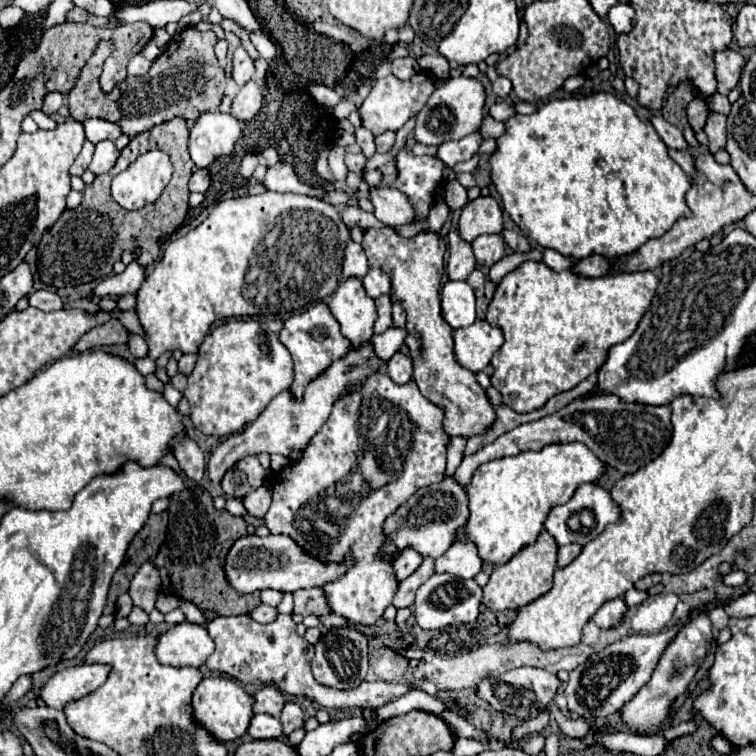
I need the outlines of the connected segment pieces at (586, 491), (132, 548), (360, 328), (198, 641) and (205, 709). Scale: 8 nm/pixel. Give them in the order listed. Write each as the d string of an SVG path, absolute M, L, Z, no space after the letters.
M582 484L576 490L576 494L566 504L554 506L548 512L546 522L544 522L544 530L554 536L554 540L556 540L558 546L572 544L572 542L584 546L586 542L590 542L596 536L600 536L610 522L616 522L618 520L618 514L620 514L620 510L612 502L610 492L606 492L604 488L600 488L598 484Z
M168 512L148 516L142 530L130 542L122 566L116 570L116 574L112 578L104 614L114 614L116 612L116 600L118 600L120 594L128 592L130 582L132 582L134 574L138 572L138 568L158 554L158 550L160 550L164 538L166 538L166 526L168 526Z
M360 278L342 280L330 296L328 306L338 320L342 334L352 342L356 350L370 342L378 314L374 300L366 294Z
M180 622L158 638L156 656L168 666L202 666L214 652L214 640L206 626Z
M226 676L218 678L204 678L192 696L192 708L196 714L196 720L206 726L206 730L212 730L214 738L220 738L222 742L236 740L246 734L250 720L254 716L254 696L250 696L244 686L236 680L230 680Z

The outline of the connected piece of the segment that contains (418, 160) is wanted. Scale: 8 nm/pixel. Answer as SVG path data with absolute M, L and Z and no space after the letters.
M402 150L396 158L396 180L394 186L402 192L416 212L416 222L428 218L430 206L444 184L444 162L432 156L414 156Z

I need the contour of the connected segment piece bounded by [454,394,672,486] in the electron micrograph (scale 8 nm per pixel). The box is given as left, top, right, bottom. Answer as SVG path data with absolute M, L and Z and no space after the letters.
M590 394L570 402L568 406L560 408L550 416L544 416L536 422L522 424L502 434L492 444L486 444L472 456L464 456L462 464L454 474L454 480L466 486L472 474L476 472L476 468L492 458L512 456L512 454L518 454L520 450L540 450L540 446L546 446L548 442L574 442L574 440L584 442L610 468L632 474L642 466L646 466L648 462L652 462L656 456L660 456L662 450L668 446L670 436L672 436L670 406L622 402L616 394Z

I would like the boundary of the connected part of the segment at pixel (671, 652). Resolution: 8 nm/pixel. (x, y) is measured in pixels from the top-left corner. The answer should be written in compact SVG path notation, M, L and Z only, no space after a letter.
M696 616L692 618L676 636L676 640L668 646L668 650L662 654L650 682L646 682L640 692L636 694L636 698L628 700L622 708L622 720L638 732L654 732L658 730L658 726L666 720L668 716L668 708L672 704L672 700L676 696L680 696L682 692L686 692L688 684L692 682L700 662L704 660L704 656L708 654L710 642L714 640L712 636L712 624L708 616Z

